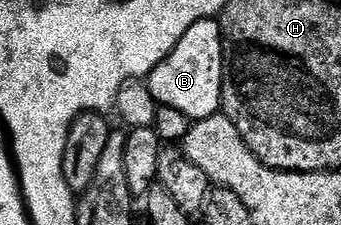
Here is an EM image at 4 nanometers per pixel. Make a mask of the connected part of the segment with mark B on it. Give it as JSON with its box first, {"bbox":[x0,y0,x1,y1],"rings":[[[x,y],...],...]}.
{"bbox":[147,19,223,121],"rings":[[[216,19],[200,20],[179,38],[175,50],[155,66],[147,78],[151,94],[160,106],[179,110],[189,121],[211,118],[221,112],[221,87],[223,86],[223,46],[221,25]]]}

